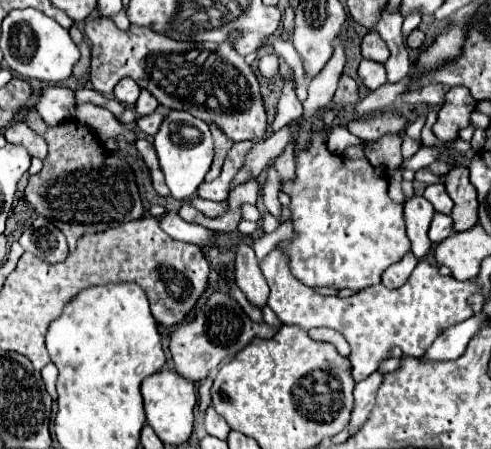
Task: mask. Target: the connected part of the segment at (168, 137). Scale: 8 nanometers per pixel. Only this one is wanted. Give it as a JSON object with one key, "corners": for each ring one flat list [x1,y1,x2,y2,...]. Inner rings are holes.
{"corners":[[169,111,165,121,161,123,159,133,155,135,153,145,161,163,161,171,165,175,165,183,171,189,171,195,181,201,191,199,191,195,203,183,213,161,213,141,209,125,185,111]]}

